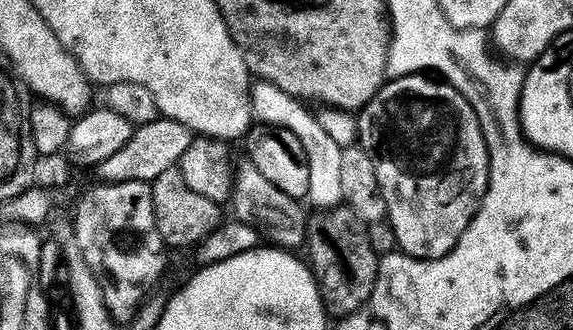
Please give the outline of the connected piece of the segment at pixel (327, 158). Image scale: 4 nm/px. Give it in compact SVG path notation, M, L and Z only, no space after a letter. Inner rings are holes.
M255 80L250 87L250 112L259 122L284 127L300 139L300 147L304 147L304 155L308 155L308 191L306 197L315 206L315 210L332 209L343 204L340 195L340 151L343 146L336 143L321 126L319 118L310 114L305 104L297 97L280 91L267 81Z

